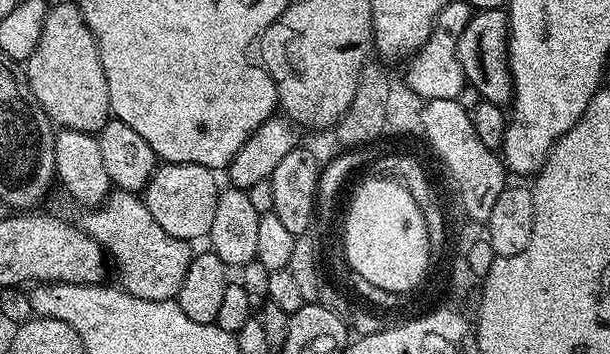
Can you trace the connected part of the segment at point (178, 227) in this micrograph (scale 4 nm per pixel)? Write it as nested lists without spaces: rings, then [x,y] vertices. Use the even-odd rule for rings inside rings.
[[[160,163],[152,172],[148,186],[142,194],[144,205],[154,215],[154,220],[162,226],[162,231],[174,235],[189,243],[207,238],[213,226],[214,211],[218,208],[218,199],[222,190],[216,182],[217,174],[198,163]]]

